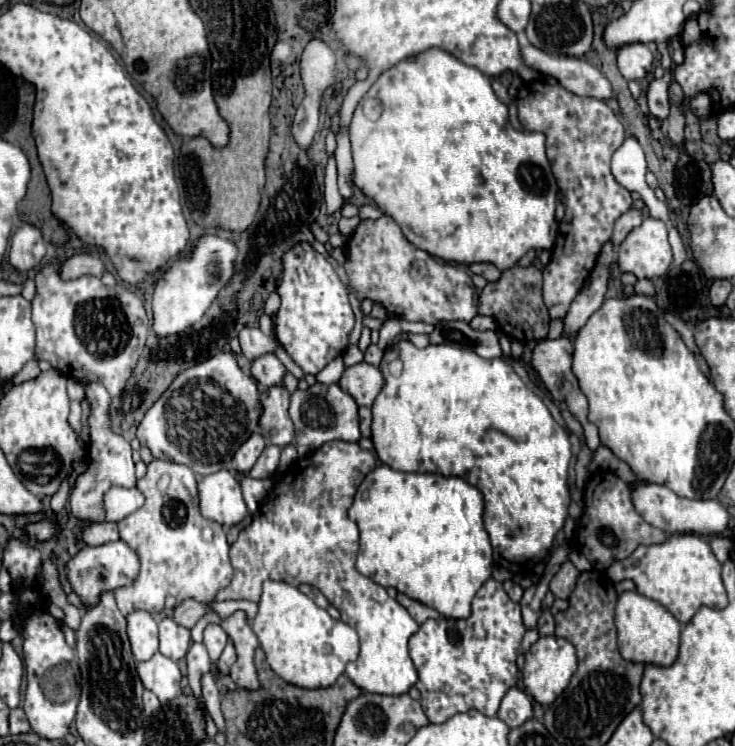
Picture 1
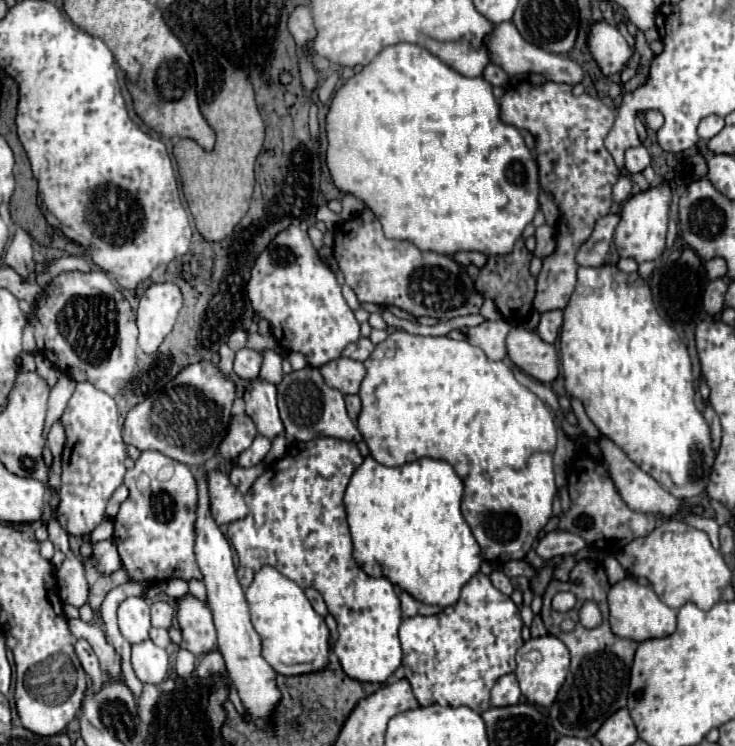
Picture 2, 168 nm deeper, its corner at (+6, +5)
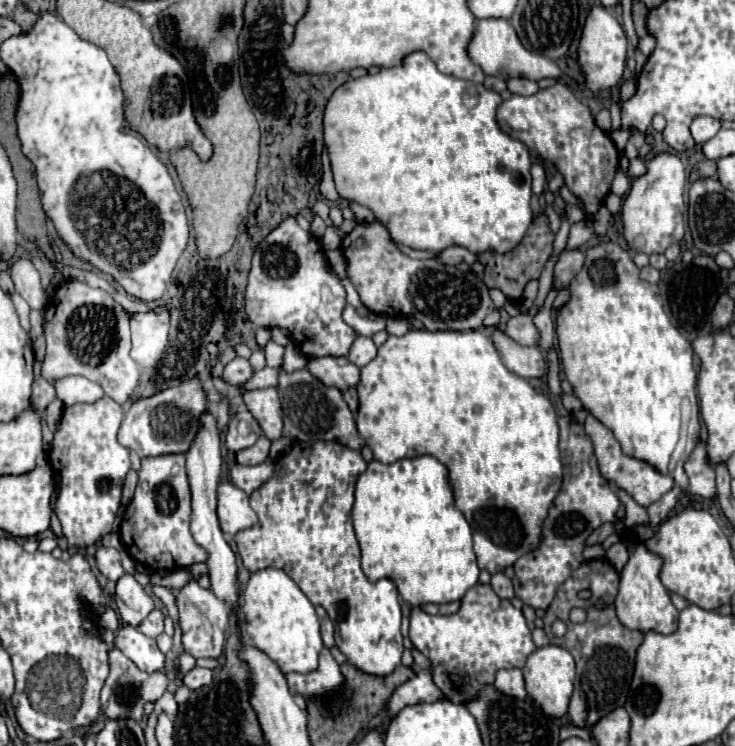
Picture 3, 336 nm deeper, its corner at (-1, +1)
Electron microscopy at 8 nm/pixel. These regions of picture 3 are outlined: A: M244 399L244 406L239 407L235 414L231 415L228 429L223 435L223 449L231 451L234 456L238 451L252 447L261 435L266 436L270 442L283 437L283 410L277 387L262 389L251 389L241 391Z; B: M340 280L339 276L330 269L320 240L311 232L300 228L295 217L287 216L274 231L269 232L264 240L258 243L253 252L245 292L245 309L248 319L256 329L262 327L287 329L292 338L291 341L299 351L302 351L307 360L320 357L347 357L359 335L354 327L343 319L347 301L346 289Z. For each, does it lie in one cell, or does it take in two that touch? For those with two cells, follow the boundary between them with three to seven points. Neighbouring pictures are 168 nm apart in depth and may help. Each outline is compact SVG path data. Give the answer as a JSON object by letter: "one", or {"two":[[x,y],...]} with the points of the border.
{"A":{"two":[[243,406],[259,424],[263,434]]},"B":"one"}

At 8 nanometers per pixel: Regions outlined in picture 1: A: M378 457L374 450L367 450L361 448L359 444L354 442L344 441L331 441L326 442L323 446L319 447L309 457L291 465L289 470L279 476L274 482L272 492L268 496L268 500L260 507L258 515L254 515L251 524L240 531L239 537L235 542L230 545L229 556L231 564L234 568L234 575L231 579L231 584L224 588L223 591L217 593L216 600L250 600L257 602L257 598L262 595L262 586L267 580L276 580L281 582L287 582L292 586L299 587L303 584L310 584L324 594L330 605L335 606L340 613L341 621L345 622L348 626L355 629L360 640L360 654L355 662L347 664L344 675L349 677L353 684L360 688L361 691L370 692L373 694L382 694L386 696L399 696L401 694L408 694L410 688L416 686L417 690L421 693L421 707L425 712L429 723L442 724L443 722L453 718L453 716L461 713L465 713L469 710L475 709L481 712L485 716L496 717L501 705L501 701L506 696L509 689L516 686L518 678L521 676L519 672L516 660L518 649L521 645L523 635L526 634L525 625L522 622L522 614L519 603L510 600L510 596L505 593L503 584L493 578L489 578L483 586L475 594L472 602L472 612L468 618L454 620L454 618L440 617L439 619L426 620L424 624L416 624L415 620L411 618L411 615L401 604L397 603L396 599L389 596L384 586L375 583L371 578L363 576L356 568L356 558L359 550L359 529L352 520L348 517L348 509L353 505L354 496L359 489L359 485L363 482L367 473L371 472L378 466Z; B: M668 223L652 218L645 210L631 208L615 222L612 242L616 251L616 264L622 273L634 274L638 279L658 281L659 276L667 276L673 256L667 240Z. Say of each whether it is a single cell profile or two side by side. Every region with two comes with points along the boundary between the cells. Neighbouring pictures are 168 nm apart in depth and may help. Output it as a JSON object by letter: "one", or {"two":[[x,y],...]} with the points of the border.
{"A":{"two":[[419,624],[418,630],[409,639],[407,646],[410,659],[418,674],[416,685]]},"B":{"two":[[645,213],[640,224],[617,247]]}}

